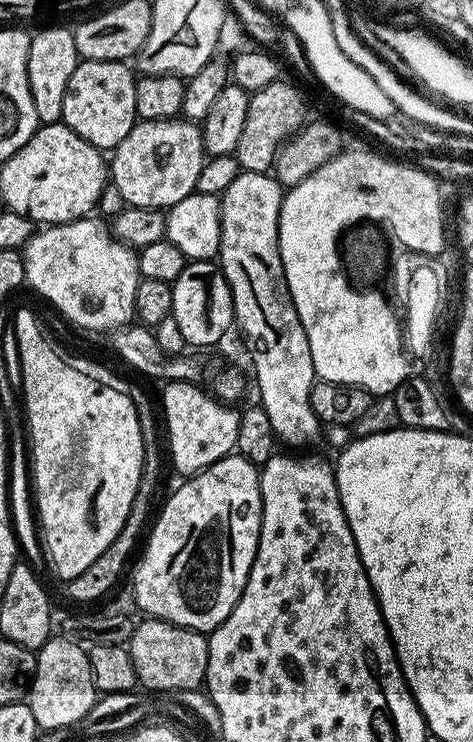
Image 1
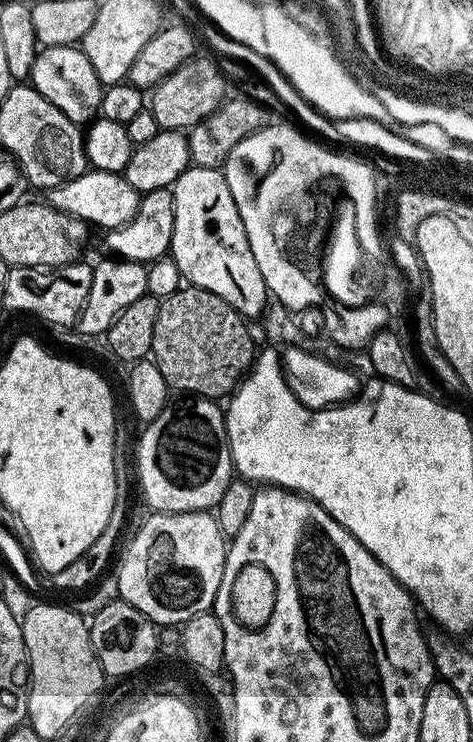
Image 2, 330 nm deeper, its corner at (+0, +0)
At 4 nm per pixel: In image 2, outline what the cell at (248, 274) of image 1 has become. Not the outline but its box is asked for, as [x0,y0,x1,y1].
[170,166,270,318]

